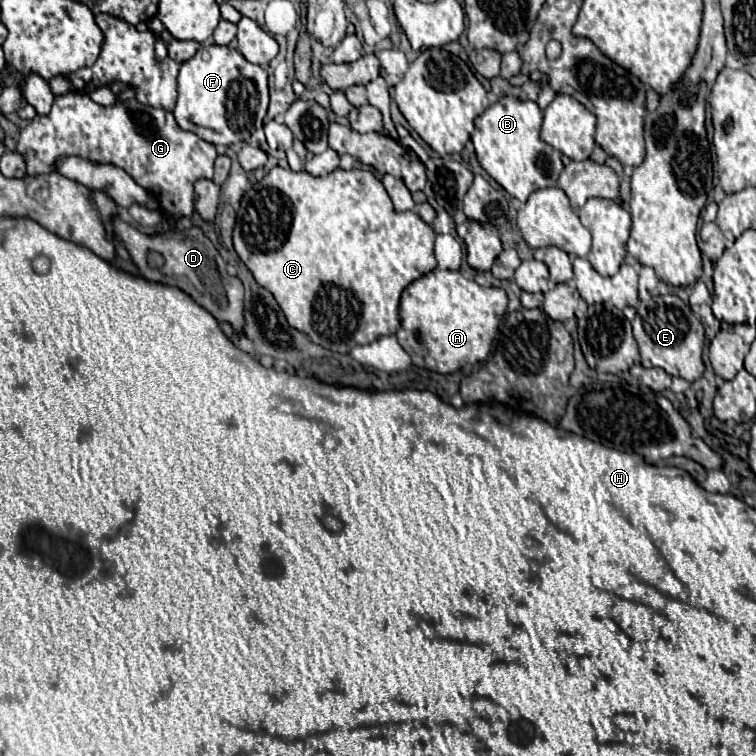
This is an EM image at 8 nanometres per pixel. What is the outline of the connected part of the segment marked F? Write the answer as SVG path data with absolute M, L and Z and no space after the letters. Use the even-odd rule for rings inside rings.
M201 45L199 51L179 69L179 97L173 109L175 121L181 129L193 131L199 137L217 145L237 145L249 141L255 131L255 113L261 103L257 81L265 81L267 73L249 63L237 49L221 45ZM207 129L215 131L209 133Z

